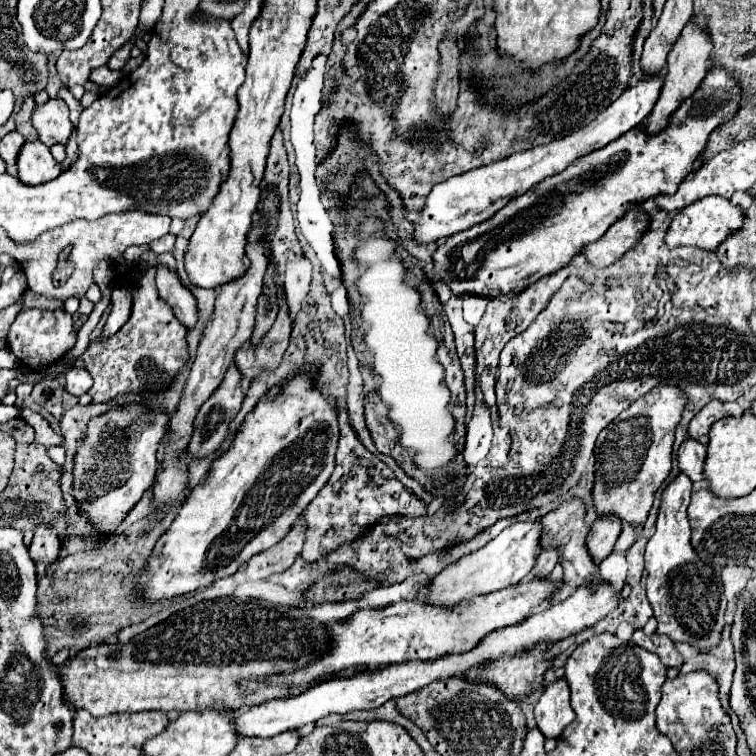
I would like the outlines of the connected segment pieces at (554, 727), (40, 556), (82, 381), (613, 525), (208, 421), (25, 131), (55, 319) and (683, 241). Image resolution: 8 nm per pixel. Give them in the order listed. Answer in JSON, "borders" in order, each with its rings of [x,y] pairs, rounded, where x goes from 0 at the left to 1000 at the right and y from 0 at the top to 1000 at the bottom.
{"borders":[[[[735,899],[720,910],[706,947],[720,976],[738,976],[743,971],[746,960],[751,960],[762,947],[754,934],[754,913],[749,899]]],[[[48,696],[45,701],[45,712],[40,720],[40,735],[45,743],[58,743],[58,746],[69,746],[74,743],[79,730],[79,712],[74,698],[69,696]]],[[[95,487],[95,489],[90,489],[90,492],[85,495],[85,503],[87,503],[85,516],[87,516],[90,521],[95,521],[95,524],[108,524],[108,521],[114,521],[114,519],[119,516],[119,511],[122,511],[122,497],[119,497],[114,489],[108,489],[108,487]]],[[[791,685],[783,693],[783,701],[778,706],[778,728],[786,743],[796,743],[810,728],[820,709],[820,690],[817,685]]],[[[307,481],[291,513],[280,521],[280,526],[265,540],[259,550],[259,558],[257,558],[259,569],[249,593],[251,603],[265,606],[288,595],[288,590],[296,585],[302,574],[304,558],[317,542],[320,529],[323,529],[320,495],[312,487],[312,481]]],[[[40,127],[40,130],[34,130],[34,135],[32,135],[32,140],[29,140],[29,146],[24,148],[24,153],[21,153],[21,172],[32,180],[32,185],[48,185],[48,172],[45,172],[45,167],[42,167],[42,159],[40,159],[40,153],[42,153],[42,148],[45,148],[45,130]]],[[[40,407],[40,410],[29,410],[19,423],[19,429],[13,431],[11,460],[26,474],[26,481],[32,487],[53,492],[53,489],[61,489],[66,481],[71,481],[74,476],[79,476],[82,468],[95,463],[101,455],[101,447],[103,447],[103,439],[98,437],[95,418],[85,407],[77,407],[77,410]]],[[[934,259],[907,275],[902,275],[881,307],[881,323],[889,325],[923,325],[929,331],[944,333],[966,310],[974,310],[981,302],[984,278],[971,272],[963,262]]]]}

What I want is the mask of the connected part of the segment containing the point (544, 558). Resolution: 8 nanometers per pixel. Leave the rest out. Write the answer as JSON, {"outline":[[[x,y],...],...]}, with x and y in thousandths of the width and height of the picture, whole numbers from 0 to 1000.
{"outline":[[[733,722],[728,725],[720,725],[709,741],[709,749],[706,749],[706,759],[714,759],[714,762],[725,762],[730,757],[730,751],[735,749],[738,743],[738,728]]]}

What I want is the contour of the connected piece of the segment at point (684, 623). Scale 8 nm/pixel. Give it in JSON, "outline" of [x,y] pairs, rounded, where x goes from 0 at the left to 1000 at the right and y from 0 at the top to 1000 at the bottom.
{"outline":[[[899,627],[876,653],[876,669],[868,688],[868,704],[854,722],[854,788],[870,820],[870,839],[881,839],[889,849],[905,849],[923,860],[952,852],[958,833],[960,788],[947,754],[931,746],[913,720],[913,690],[907,672],[913,664],[915,638]]]}

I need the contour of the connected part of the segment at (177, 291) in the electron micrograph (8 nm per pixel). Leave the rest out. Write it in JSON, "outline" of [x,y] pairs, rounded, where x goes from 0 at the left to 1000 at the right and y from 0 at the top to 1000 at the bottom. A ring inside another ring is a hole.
{"outline":[[[206,349],[206,378],[212,392],[228,405],[233,421],[243,431],[257,431],[262,423],[259,397],[220,349]]]}

